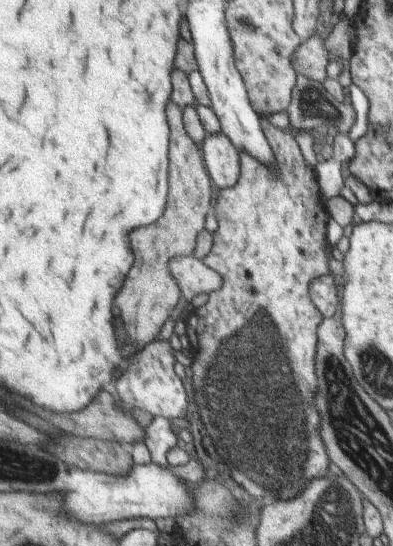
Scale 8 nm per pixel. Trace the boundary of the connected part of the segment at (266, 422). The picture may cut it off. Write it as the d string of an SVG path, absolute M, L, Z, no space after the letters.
M262 121L262 128L264 128L266 139L275 155L277 171L272 174L269 168L259 164L253 157L238 151L239 180L232 187L218 192L218 199L216 199L213 211L217 227L211 233L210 251L204 256L204 259L201 259L202 263L207 264L221 277L224 277L224 281L222 281L220 289L208 294L207 302L202 307L195 309L184 319L184 323L192 361L190 365L192 370L191 385L204 424L210 427L210 435L214 435L214 439L218 439L218 443L222 443L222 447L230 447L230 455L226 455L226 460L223 460L223 463L227 465L232 479L256 501L265 506L272 506L276 501L297 498L298 495L302 495L302 491L311 480L326 476L329 457L326 457L326 452L328 452L326 451L326 443L323 443L322 435L319 435L321 417L314 399L319 391L316 376L316 345L317 327L322 322L322 317L308 298L308 283L315 277L330 274L327 268L326 245L332 244L326 241L326 226L328 226L330 214L327 213L327 205L322 204L319 199L314 170L310 171L310 167L306 167L306 155L302 155L302 143L298 143L298 139L294 139L294 135L290 135L292 132L290 127L280 131L267 121Z

